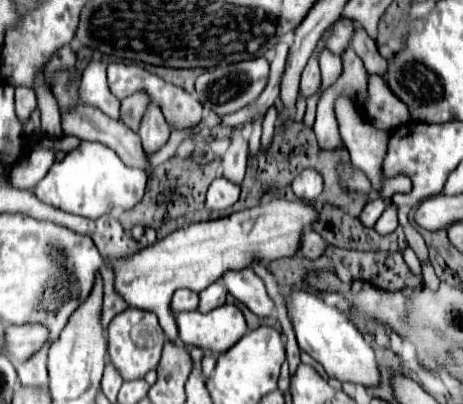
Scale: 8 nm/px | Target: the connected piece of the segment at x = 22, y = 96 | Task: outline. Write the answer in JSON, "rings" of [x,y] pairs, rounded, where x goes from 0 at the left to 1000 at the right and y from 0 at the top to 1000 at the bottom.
{"rings":[[[39,213],[35,218],[35,282],[48,302],[60,297],[65,277],[78,267],[78,233],[69,218]]]}

